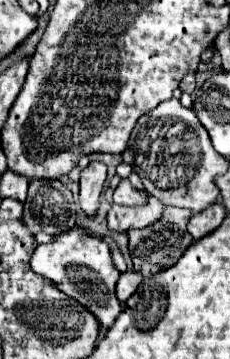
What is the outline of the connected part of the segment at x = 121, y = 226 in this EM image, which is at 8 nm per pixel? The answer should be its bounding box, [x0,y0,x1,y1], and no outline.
[107,172,164,232]

